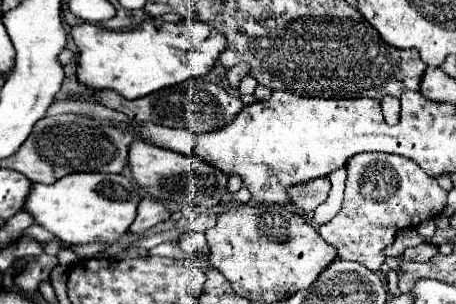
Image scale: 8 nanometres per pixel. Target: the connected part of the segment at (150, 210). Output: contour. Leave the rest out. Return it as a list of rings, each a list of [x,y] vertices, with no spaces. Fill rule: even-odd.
[[[142,199],[140,207],[138,207],[138,215],[136,215],[130,231],[132,233],[144,233],[146,229],[170,219],[170,215],[172,213],[162,203],[154,201],[154,199]]]

